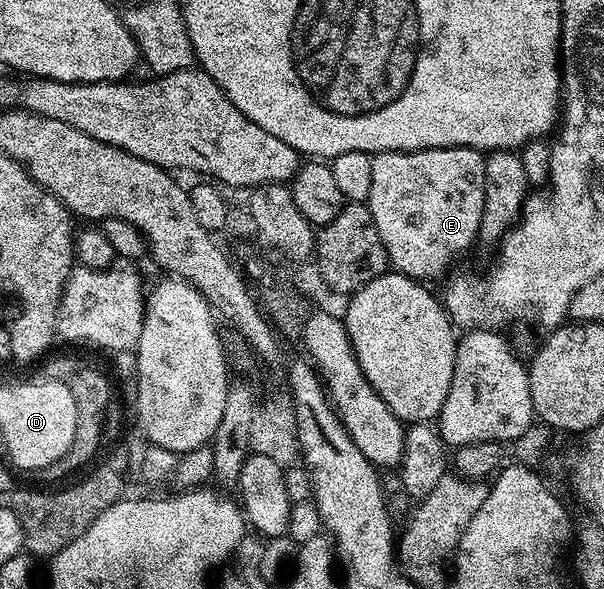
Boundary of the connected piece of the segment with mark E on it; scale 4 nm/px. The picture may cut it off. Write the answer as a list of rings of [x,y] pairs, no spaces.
[[[424,148],[422,152],[379,152],[371,162],[371,194],[368,206],[371,218],[375,218],[375,230],[379,230],[379,238],[383,238],[383,246],[389,255],[390,265],[396,271],[418,282],[430,282],[436,276],[444,277],[449,267],[468,250],[478,243],[481,235],[481,219],[483,218],[483,198],[485,197],[485,156],[475,148]]]

